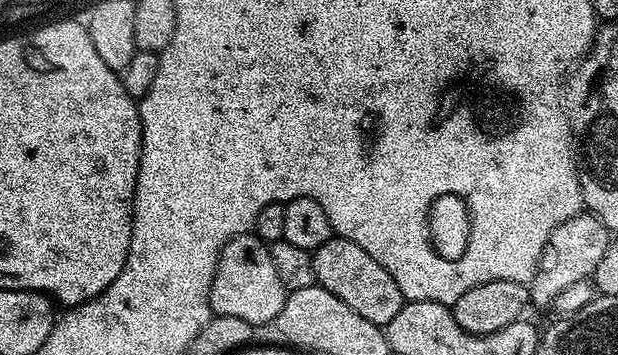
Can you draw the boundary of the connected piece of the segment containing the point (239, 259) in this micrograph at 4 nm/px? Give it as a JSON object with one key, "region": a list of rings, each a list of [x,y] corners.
{"region":[[[251,232],[227,238],[224,250],[214,271],[210,287],[210,303],[215,316],[234,315],[234,319],[246,319],[253,327],[275,322],[282,311],[286,290],[274,271],[271,251],[265,242]]]}

